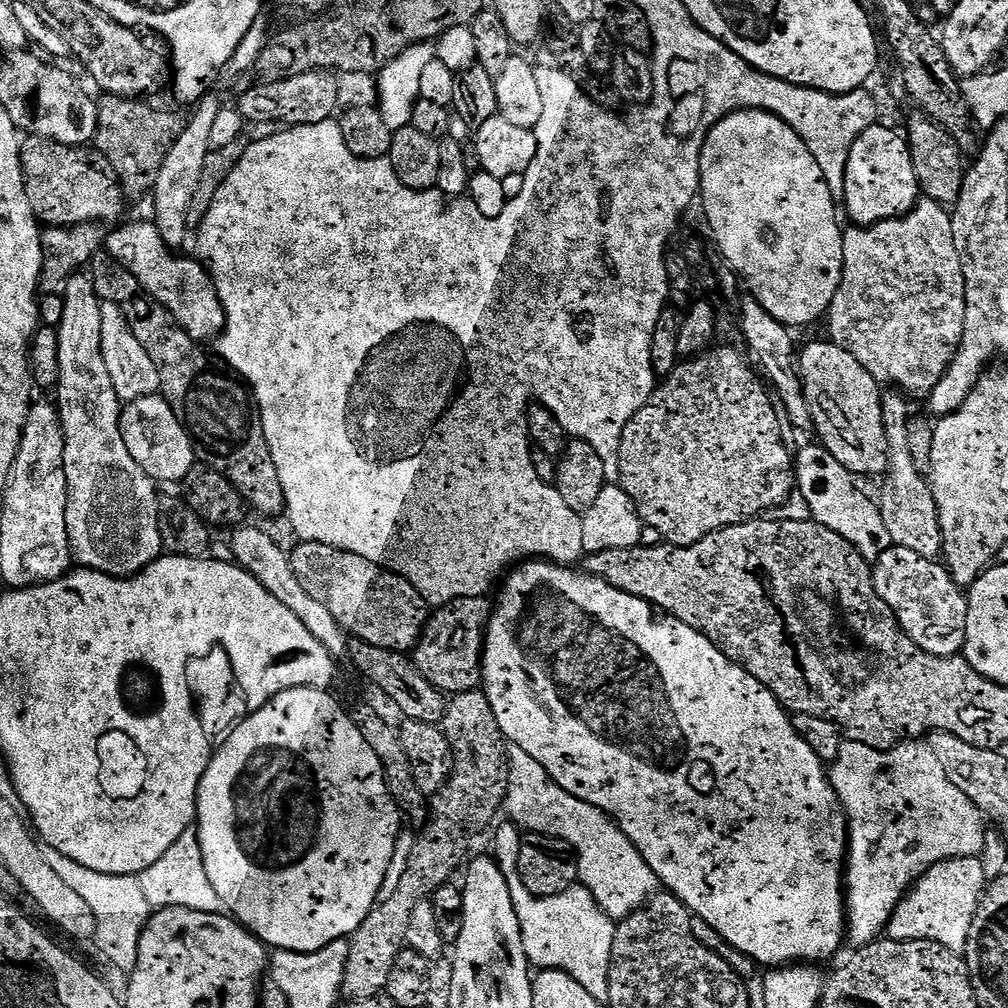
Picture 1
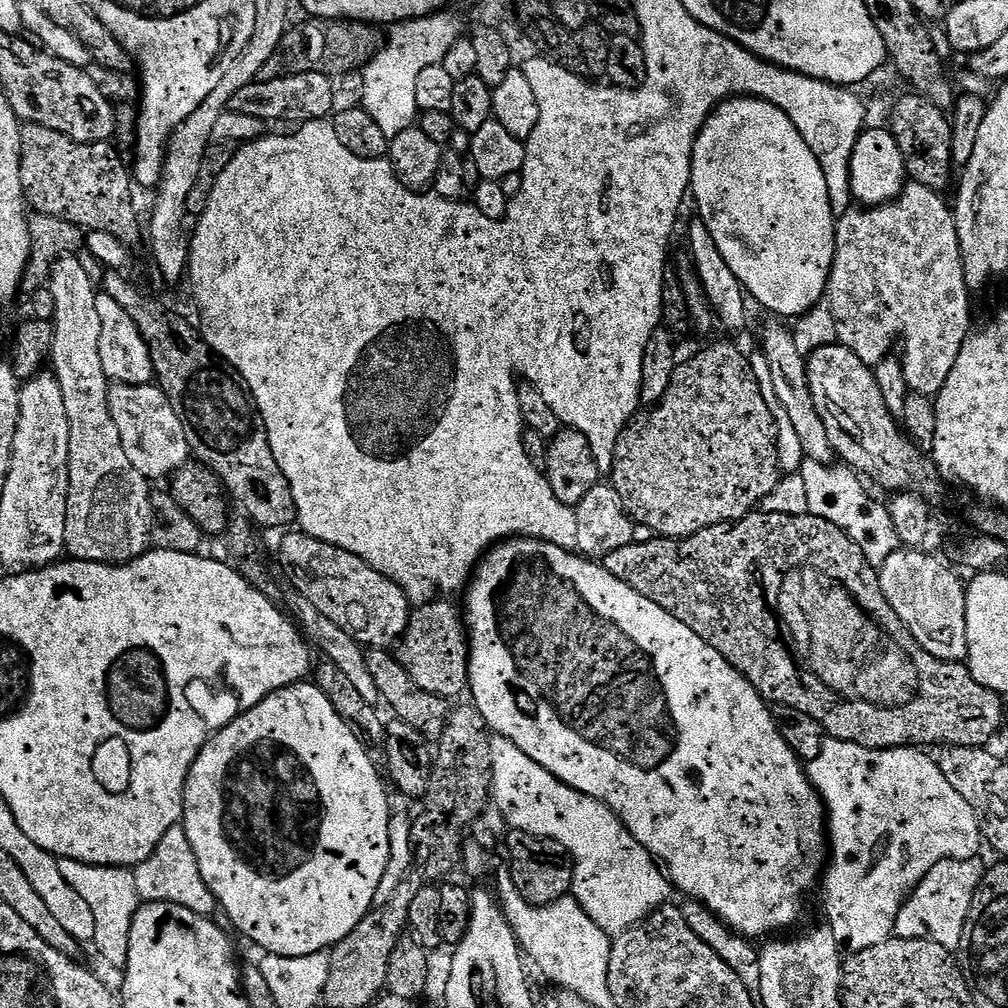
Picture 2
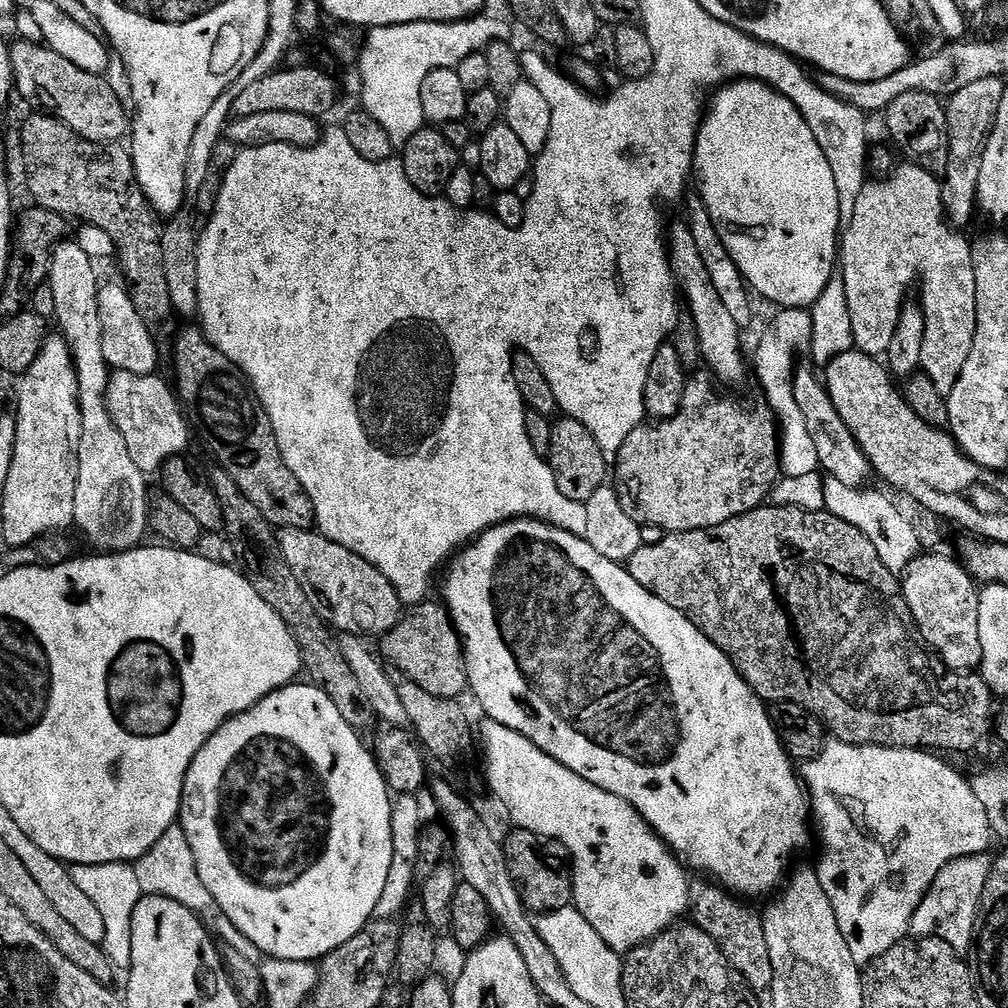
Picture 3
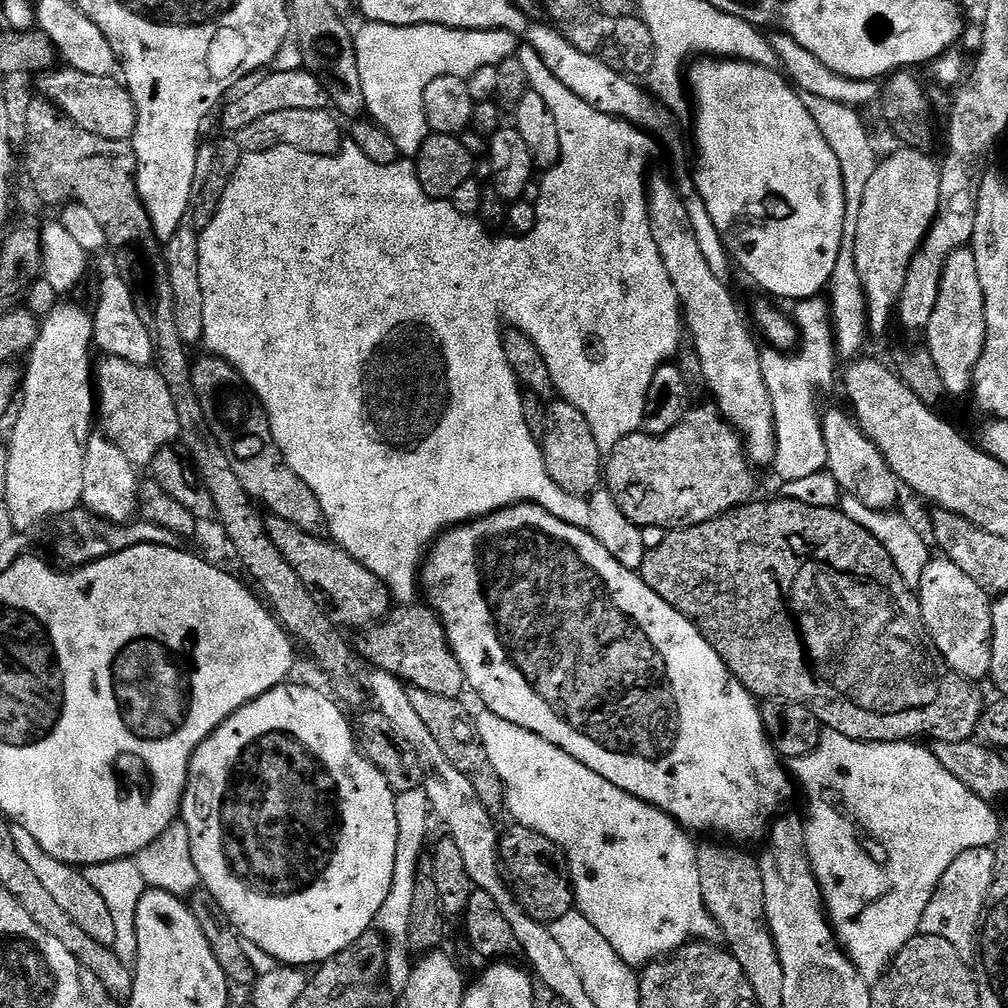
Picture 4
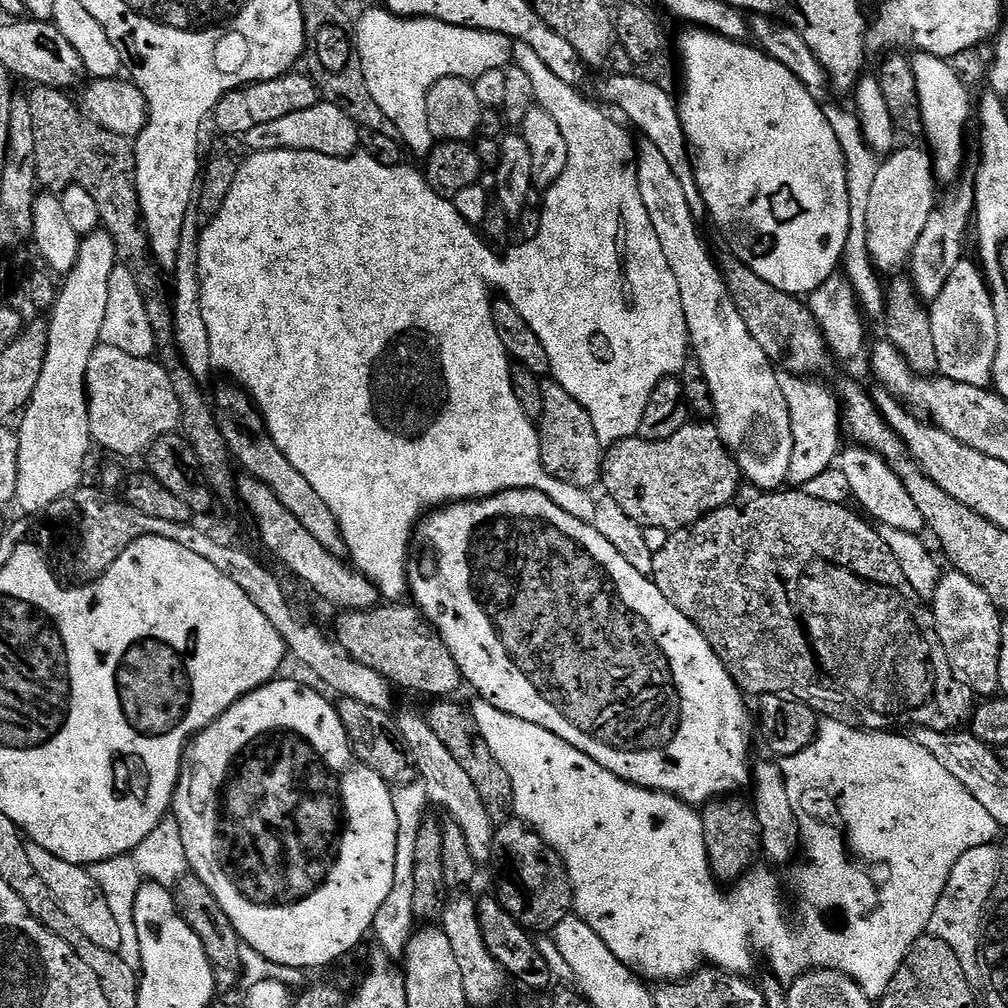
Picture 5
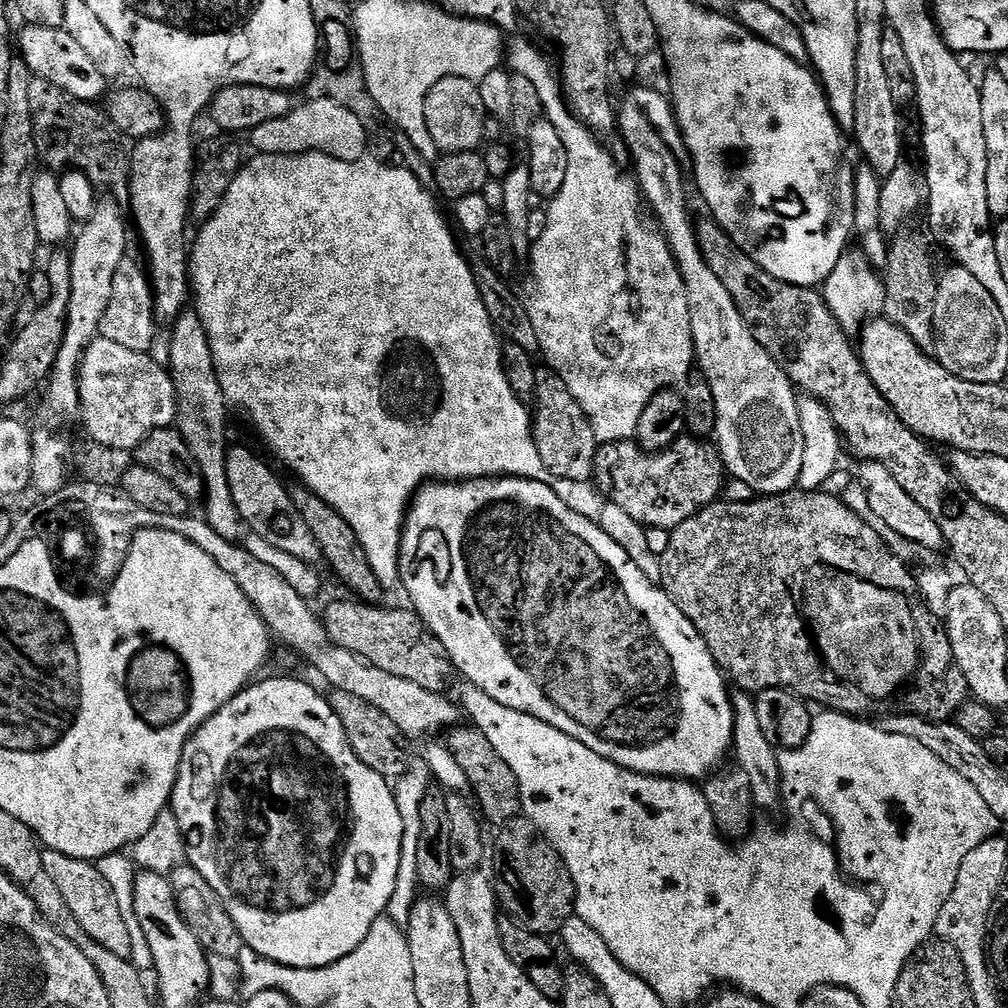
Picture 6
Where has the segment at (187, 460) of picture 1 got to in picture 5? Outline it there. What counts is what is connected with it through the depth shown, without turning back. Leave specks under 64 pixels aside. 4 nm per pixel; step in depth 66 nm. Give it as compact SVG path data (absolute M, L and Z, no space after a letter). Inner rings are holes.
M101 344L90 354L90 366L86 370L88 383L88 417L92 439L116 456L143 457L149 446L160 436L171 436L180 427L180 403L170 386L168 371L152 358L134 358L114 346Z

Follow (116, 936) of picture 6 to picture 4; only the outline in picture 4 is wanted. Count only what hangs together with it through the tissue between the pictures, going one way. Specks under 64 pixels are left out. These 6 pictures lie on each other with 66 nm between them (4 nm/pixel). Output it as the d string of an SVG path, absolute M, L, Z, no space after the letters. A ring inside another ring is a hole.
M13 827L12 837L14 846L18 846L18 854L26 862L26 866L30 866L34 878L38 878L42 887L53 896L54 902L58 902L58 906L62 906L62 910L66 910L66 914L70 914L70 918L78 922L78 926L82 926L82 930L86 930L86 934L90 934L94 942L111 946L114 942L114 918L111 917L106 902L102 902L102 896L86 882L83 871L71 864L58 862L58 858L46 854L46 850L42 850L42 846L38 846L38 842L34 842L30 834L26 834L26 830Z

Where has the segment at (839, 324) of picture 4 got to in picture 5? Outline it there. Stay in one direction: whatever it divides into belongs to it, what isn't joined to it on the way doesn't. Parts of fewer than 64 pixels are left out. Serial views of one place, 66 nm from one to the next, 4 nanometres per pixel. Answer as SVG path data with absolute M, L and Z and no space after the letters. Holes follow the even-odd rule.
M824 108L824 117L828 124L834 130L838 142L842 146L842 154L846 162L848 171L848 189L850 190L850 234L846 238L844 247L844 258L842 261L842 272L851 284L859 303L865 309L879 309L882 304L882 284L880 288L881 277L872 263L872 255L866 242L866 205L870 202L870 190L874 187L874 178L878 178L880 164L872 147L866 142L862 134L860 119L857 118L855 111L848 110L843 112L840 108Z

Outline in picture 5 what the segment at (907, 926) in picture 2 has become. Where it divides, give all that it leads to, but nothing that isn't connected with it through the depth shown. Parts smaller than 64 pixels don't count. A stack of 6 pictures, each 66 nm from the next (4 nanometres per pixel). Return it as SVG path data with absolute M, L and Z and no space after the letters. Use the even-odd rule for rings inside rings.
M995 843L986 846L974 846L974 850L966 850L966 854L962 854L962 858L958 858L958 862L954 862L954 870L950 870L950 878L946 882L946 890L942 890L942 898L938 898L938 906L934 906L934 914L928 923L927 935L936 936L942 942L946 942L946 946L950 946L950 950L954 950L954 954L958 954L958 962L962 962L962 970L966 973L975 973L975 968L979 969L982 964L982 929L984 927L984 913L988 910L988 900L992 897L992 891L996 885L996 879L1000 873L1000 849Z

